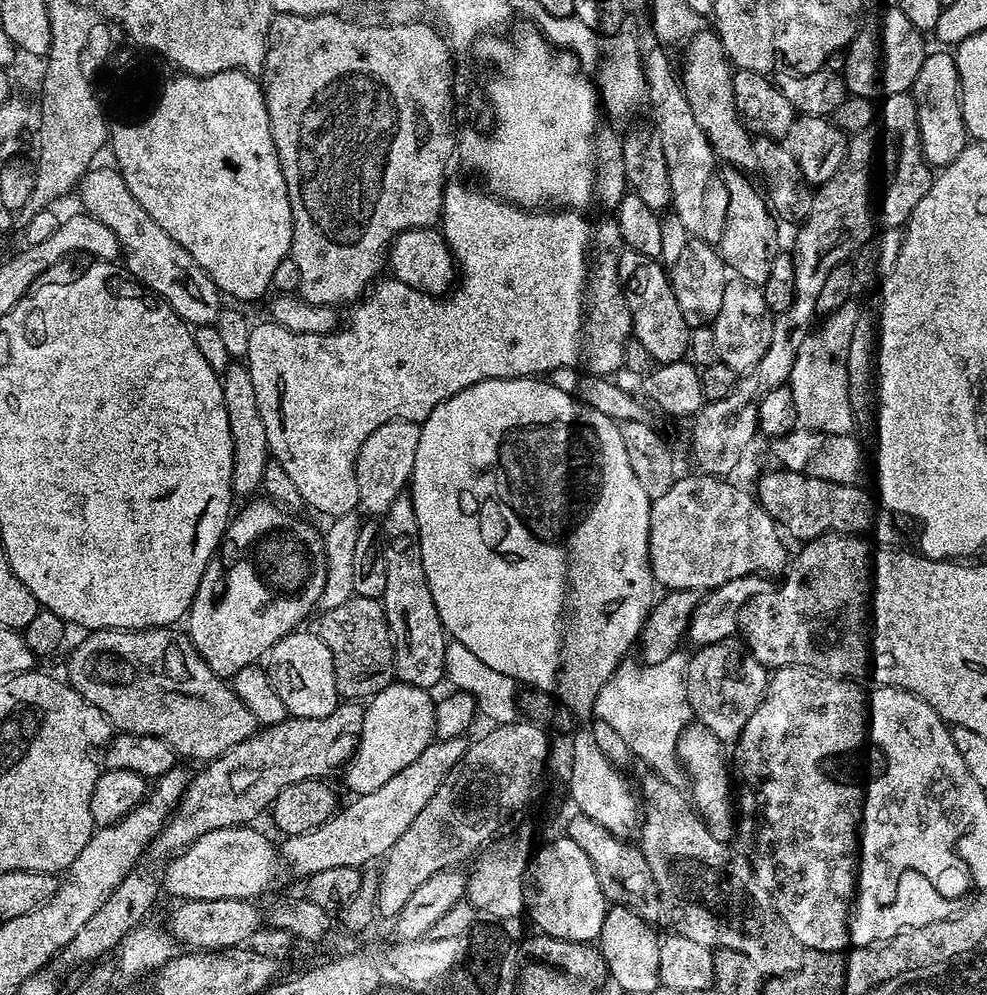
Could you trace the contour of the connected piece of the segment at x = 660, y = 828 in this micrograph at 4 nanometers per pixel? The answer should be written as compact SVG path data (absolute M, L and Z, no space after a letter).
M647 774L638 780L638 796L642 801L642 815L638 820L638 847L650 865L650 874L654 874L654 886L658 886L660 915L663 923L668 923L675 935L690 938L710 949L725 948L738 950L746 954L766 978L788 978L805 967L805 949L786 930L786 922L778 914L772 899L758 886L754 870L748 857L739 847L731 848L731 843L714 838L710 830L700 819L691 799L684 796L671 784L671 779L660 774Z

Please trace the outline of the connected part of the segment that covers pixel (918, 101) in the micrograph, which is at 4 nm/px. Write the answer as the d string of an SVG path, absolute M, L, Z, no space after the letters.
M929 51L925 55L922 66L918 70L918 78L914 78L910 89L912 101L916 104L916 117L920 131L920 145L924 151L924 161L933 169L944 168L970 143L970 137L960 105L960 79L956 57L951 51Z

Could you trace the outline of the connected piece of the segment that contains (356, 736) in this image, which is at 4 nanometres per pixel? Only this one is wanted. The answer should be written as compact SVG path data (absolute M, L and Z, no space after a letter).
M341 702L337 704L334 714L326 714L326 718L289 718L277 724L270 724L261 727L250 738L238 742L238 746L226 750L218 759L207 761L203 765L204 772L189 779L188 788L184 791L184 797L177 805L176 811L165 820L164 829L148 845L147 859L167 862L179 852L186 851L194 841L202 838L202 834L210 834L210 830L251 825L255 816L260 816L263 812L265 815L271 809L273 800L286 786L303 780L328 778L331 772L338 771L340 767L341 771L360 747L364 710L363 703Z

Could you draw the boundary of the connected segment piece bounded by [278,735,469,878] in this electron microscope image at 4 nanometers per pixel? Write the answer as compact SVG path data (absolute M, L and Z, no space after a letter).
M463 735L445 740L433 739L426 750L422 750L422 754L410 762L410 766L402 766L402 770L398 770L390 782L382 782L378 790L361 791L357 800L350 801L345 808L343 805L314 830L284 836L278 844L281 861L287 867L289 864L293 874L301 878L313 876L322 870L335 870L338 866L363 869L368 866L364 864L371 860L379 861L388 853L390 846L402 838L410 822L422 814L426 802L434 798L434 790L442 786L446 774L459 762L468 745L469 741Z

